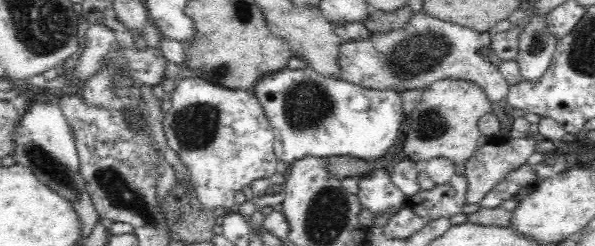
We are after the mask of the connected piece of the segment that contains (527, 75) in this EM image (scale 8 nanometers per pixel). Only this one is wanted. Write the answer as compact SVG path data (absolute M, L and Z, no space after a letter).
M534 16L520 34L518 54L515 61L520 69L522 80L536 86L546 74L557 40L547 34L543 27L544 16Z

